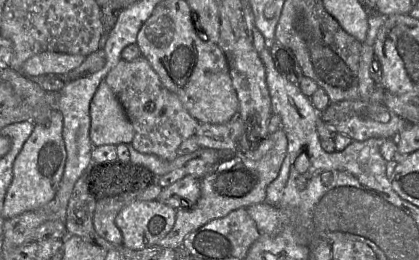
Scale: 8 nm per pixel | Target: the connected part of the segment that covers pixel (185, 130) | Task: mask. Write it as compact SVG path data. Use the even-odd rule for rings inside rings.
M142 55L132 61L120 59L107 73L104 80L115 94L134 128L131 145L140 153L153 154L163 160L171 161L178 156L180 144L195 134L199 122L182 105L178 96L169 91L160 81L157 73Z

